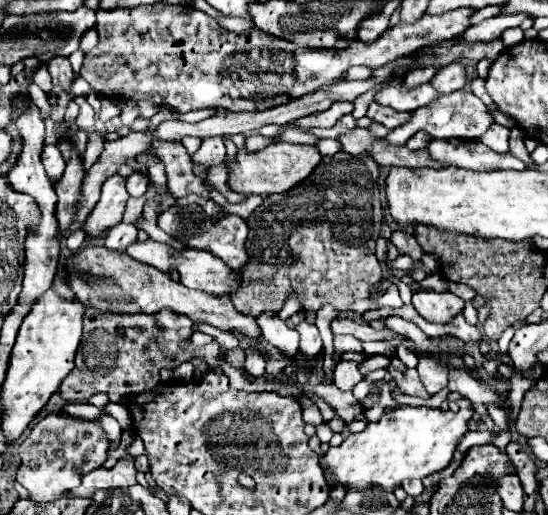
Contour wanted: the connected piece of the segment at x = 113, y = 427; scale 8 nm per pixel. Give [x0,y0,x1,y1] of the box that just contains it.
[92,414,122,444]

